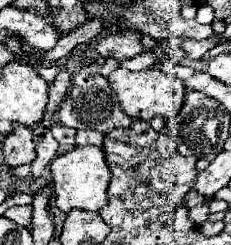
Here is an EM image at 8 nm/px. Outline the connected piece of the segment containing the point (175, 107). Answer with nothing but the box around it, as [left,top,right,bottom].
[109,67,185,121]

